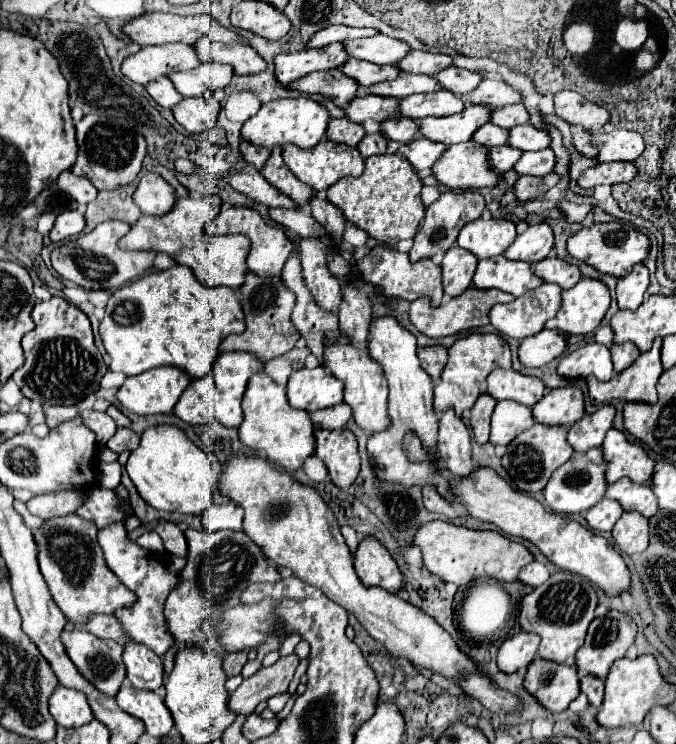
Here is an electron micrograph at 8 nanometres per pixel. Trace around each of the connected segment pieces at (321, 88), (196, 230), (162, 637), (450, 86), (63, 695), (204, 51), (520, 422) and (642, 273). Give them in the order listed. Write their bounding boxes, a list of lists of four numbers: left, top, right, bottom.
[[289,68,363,108],[119,194,249,288],[99,524,179,656],[437,66,485,96],[49,686,93,728],[195,38,267,76],[491,400,535,446],[617,264,649,310]]

